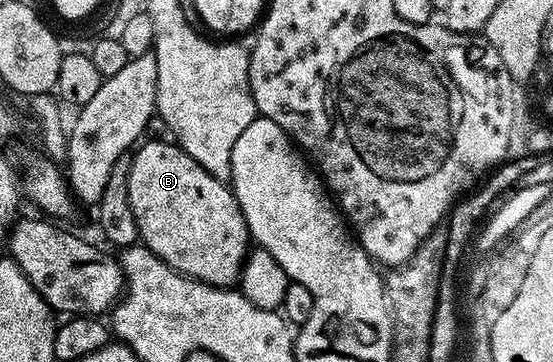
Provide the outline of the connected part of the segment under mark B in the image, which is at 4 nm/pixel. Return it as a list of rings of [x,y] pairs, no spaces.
[[[142,141],[132,151],[129,163],[129,199],[131,212],[135,212],[135,224],[139,224],[140,241],[155,256],[171,267],[208,286],[229,288],[240,279],[242,267],[251,249],[249,226],[237,203],[237,197],[226,183],[204,170],[187,152],[172,141]]]

